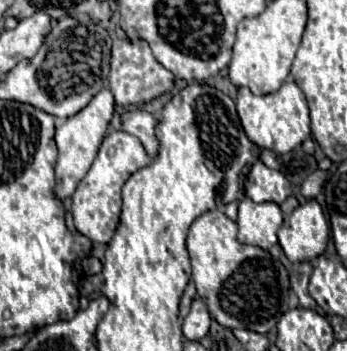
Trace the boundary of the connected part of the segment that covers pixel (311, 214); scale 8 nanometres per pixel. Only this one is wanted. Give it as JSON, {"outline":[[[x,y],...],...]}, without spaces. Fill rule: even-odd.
{"outline":[[[311,200],[285,216],[277,236],[285,256],[291,262],[311,262],[325,252],[329,224],[321,206]]]}

